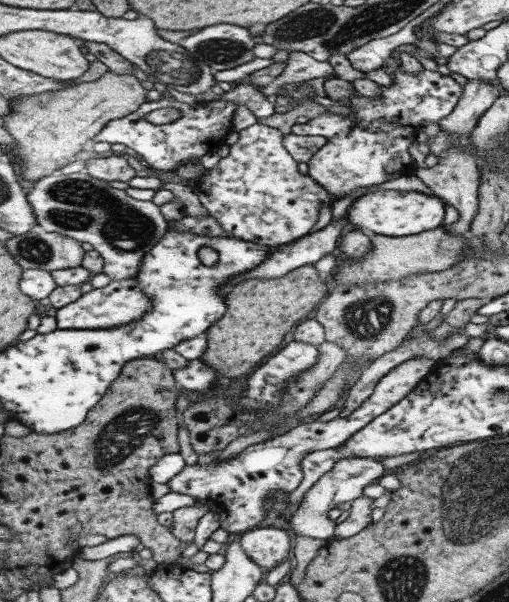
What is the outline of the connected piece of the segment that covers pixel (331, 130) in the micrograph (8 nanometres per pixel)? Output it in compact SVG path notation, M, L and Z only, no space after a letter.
M400 67L394 71L390 86L379 88L381 99L364 98L354 92L348 100L352 103L349 107L353 108L353 117L326 112L291 127L291 134L322 136L327 139L309 158L307 175L331 196L343 196L357 188L412 175L416 167L408 148L416 140L421 122L437 123L447 116L462 92L451 76L442 76L424 69L417 75L405 75Z

